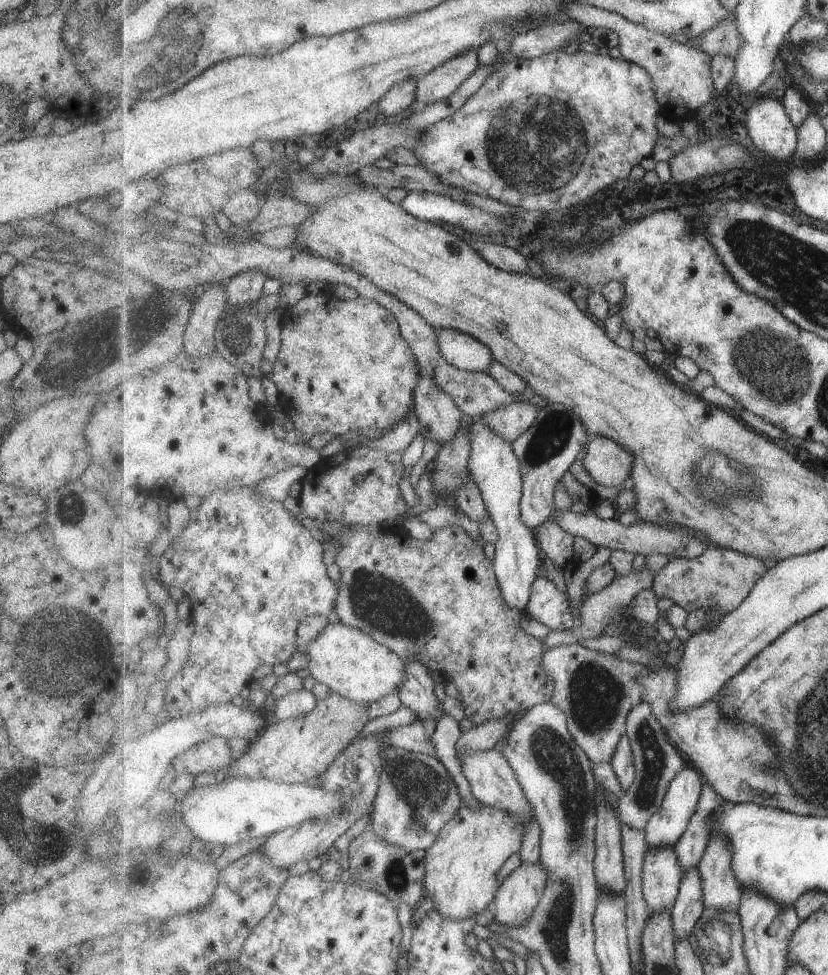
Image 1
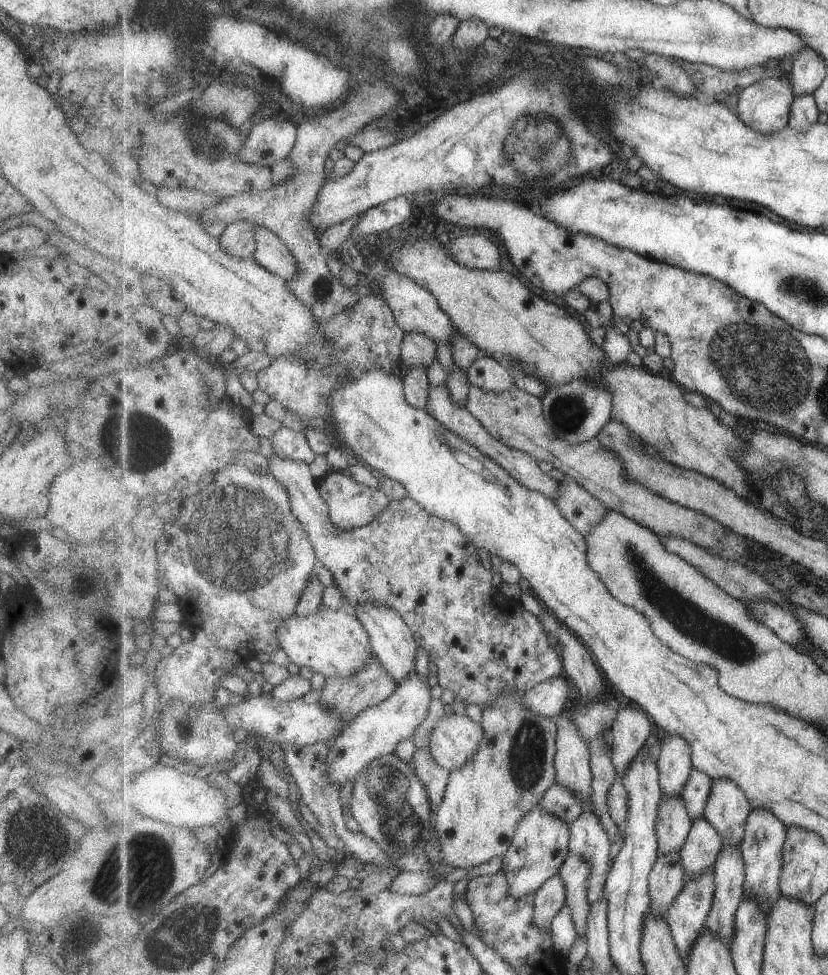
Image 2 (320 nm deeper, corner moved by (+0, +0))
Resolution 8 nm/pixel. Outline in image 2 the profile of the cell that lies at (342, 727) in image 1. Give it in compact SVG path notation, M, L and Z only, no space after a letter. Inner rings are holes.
M373 656L371 662L362 670L359 670L359 673L353 674L353 676L326 678L325 688L321 691L321 704L325 708L341 714L341 718L345 722L345 726L343 726L343 730L345 730L367 708L373 708L373 706L377 706L391 697L395 693L395 690L398 690L398 684L387 674L383 664Z

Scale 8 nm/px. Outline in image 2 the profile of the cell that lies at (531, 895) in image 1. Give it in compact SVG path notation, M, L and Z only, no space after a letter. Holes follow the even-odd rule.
M541 804L535 806L519 822L514 842L503 858L502 868L509 882L510 894L521 898L535 894L547 880L560 872L570 852L570 825L542 808Z

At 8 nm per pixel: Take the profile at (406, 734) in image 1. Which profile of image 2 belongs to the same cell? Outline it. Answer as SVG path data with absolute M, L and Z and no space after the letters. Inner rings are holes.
M430 747L416 750L413 762L419 778L427 784L427 790L431 794L433 806L435 808L438 807L443 803L452 772L439 764L433 757Z

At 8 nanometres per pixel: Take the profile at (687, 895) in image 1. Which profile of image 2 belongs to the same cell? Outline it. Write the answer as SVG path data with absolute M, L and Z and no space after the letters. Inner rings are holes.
M702 817L693 822L691 833L681 850L687 881L689 877L714 867L723 849L723 836L709 820Z

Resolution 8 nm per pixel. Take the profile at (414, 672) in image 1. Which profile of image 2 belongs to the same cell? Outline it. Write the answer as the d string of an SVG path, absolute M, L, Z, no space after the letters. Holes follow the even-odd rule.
M371 602L357 607L355 614L363 622L363 626L369 630L374 656L386 668L387 674L399 684L407 676L415 674L415 656L417 656L419 646L411 626L407 624L405 618L389 606L377 606L377 604L371 604Z

